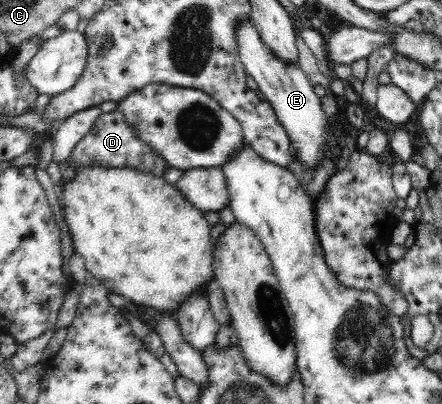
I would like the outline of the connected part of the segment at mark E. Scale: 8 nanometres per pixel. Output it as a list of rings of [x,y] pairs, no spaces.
[[[249,18],[238,21],[234,33],[239,60],[245,71],[254,78],[258,88],[267,97],[278,121],[287,131],[300,162],[311,168],[321,160],[327,150],[323,147],[326,118],[319,100],[321,92],[311,85],[298,62],[292,60],[284,62],[276,57]]]

